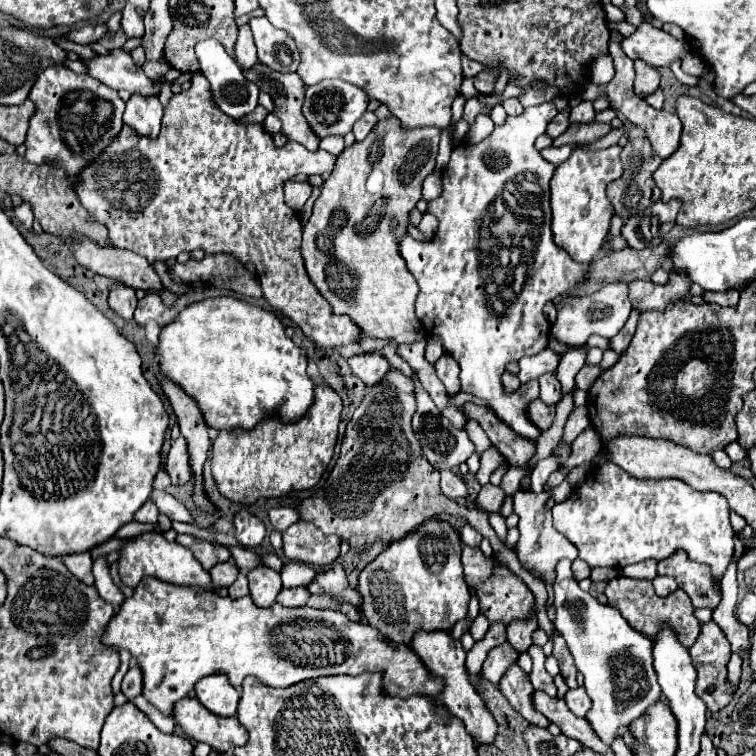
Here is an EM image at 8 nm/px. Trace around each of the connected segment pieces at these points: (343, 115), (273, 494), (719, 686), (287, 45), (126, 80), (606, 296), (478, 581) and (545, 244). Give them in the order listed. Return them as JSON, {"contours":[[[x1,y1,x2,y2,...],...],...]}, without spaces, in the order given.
{"contours":[[[322,80,314,86,306,88,306,100,304,100,304,118,308,120,312,132,320,138,332,136,332,134,348,134,354,126,354,122,366,112,368,96,360,88,354,88,354,84,346,84,344,80]],[[316,386,314,404,298,422,282,424,268,418,252,430,220,430,212,444,212,476,220,494,232,502,254,504,258,498,278,498,316,486,334,456,340,412,340,396,328,386]],[[708,622,708,624,702,624,702,630,700,630,700,636,698,640,688,648,688,654,692,658,692,664,698,672,698,678,696,678,696,694,706,702,706,708,708,712,718,712,722,710,724,706,730,704,736,688,728,682,728,670,726,670,726,664,730,660,730,642,726,640,726,636,722,634,722,630,714,624,714,622]],[[266,16,252,18,250,28,254,34,254,44,258,48,258,60,276,72,296,72,300,62,300,52,284,32,278,32]],[[120,48,110,50,108,54,96,54,94,58,82,58,88,74,96,80,100,80,102,84,114,88,114,90,128,90,130,94,140,92,140,94,150,94,150,92,158,92,168,83,182,85,186,81,190,81,192,73,182,73,178,80,167,82,164,80,162,84,152,84,152,80,142,72,142,68,138,68,132,62,132,56]],[[606,284,606,288,582,296,582,298,564,298,556,308,558,308,558,318,552,326,552,336,558,338,560,342,568,346,580,346,587,343,590,334,598,334,604,338,616,336,622,326,626,324,632,304,626,294,626,284]],[[462,542,462,566,468,588,478,596,480,614,484,614,490,624,502,622,508,626,512,620,528,620,536,616,536,598,532,590,506,564,500,564,494,556,486,558,478,546,472,548]],[[544,102,544,104,538,104,538,106,530,106,524,110,522,116,508,116,506,118,506,124,504,126,496,126,492,130,492,134,488,138,484,138,480,144,476,146,456,146,454,152,452,152,452,158,450,158,450,164,448,168,444,170,444,176,442,176,442,184,444,184,444,194,436,200,430,202,430,210,438,220,440,220,440,226,438,226,438,232,436,236,430,240,430,242,418,242,414,238,402,238,400,242,400,252,402,252,402,258,406,260,408,264,408,270,412,272,412,276,416,278,418,282,418,300,416,300,416,316,422,320,424,328,428,330,428,334,434,334,434,336,440,336,442,338,442,344,444,344,444,350,446,354,450,354,458,364,460,364,460,380,462,380,462,390,464,392,470,392,478,398,484,398,490,402,490,408,496,412,496,416,500,416,500,420,504,420,506,424,510,424,510,428,514,428,514,432,518,432,520,436,526,436,526,438,532,438,536,440,540,436,540,430,534,428,534,424,530,424,530,418,526,416,526,404,532,400,532,398,538,398,540,394,540,386,538,382,528,382,528,384,522,384,522,388,514,394,506,394,504,388,502,388,502,380,500,376,504,374,504,366,508,362,518,362,520,358,524,356,534,356,538,352,542,352,548,344,548,336,550,336,550,322,546,320,546,316,542,314,542,308,546,302,554,300,558,294,562,294,564,290,570,290,570,288,576,288,584,282,580,282,582,278,582,272,586,272,586,268,591,266,591,263,579,263,574,260,570,260,570,256,566,256,566,252,558,252,558,248,554,248,554,240,552,240,552,232,550,232,550,194,548,194,548,184,550,184,550,176,554,174,554,164,546,162,540,152,534,148,534,140,538,134,544,134,546,132,546,126,548,122,558,114,558,108,554,106,554,102]]]}

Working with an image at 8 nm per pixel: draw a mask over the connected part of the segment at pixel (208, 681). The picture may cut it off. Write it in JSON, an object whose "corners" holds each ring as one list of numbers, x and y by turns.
{"corners":[[212,674,196,682,196,698,204,708,218,716,236,716,240,694,224,674]]}

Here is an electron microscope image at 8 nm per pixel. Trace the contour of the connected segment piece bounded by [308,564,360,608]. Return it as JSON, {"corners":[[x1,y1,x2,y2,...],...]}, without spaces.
{"corners":[[340,564,332,566,330,570,326,572,320,572,310,584,308,584,308,590,312,594,328,594,328,596,334,596,342,602,350,602,352,606,360,606,360,594,358,590,350,588,348,580,346,580,346,572]]}

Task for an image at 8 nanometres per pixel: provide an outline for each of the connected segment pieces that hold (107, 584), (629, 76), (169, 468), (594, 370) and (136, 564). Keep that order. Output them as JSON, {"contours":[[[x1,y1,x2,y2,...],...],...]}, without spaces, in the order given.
{"contours":[[[98,558,98,560,94,562,94,566,92,566,92,572,94,572,94,578,96,578,94,586,98,588,100,596,102,596,106,602,110,602,110,604,114,604,114,606,118,608,118,606,124,602,124,594,122,594,122,590,112,582,110,572,108,572,108,566,106,566,106,558]],[[612,30,612,38,610,38,610,56,614,58,614,68,616,68,614,78,612,78,610,84,606,84,606,86,598,86,598,84,592,84,592,82,586,84,586,88,582,90,582,98,584,98,584,100,594,100,596,96,606,94,612,106,616,106,634,126,638,126,638,128,642,128,642,130,646,132,646,136,648,136,648,140,650,140,654,152,656,152,660,158,668,158,668,156,678,148,678,144,680,144,680,132,682,132,680,118,678,118,676,114,670,114,670,112,652,108,648,102,644,102,642,98,638,98,638,96,634,94,634,90,632,90,634,74,636,74,636,72,634,72,634,62,622,52,620,40,622,40,622,36,620,36,618,32]],[[180,436,166,458,166,472,172,478,172,484,186,484,192,478,192,468,190,468,190,456,188,456,188,446,184,436]],[[586,362,575,378,577,388,588,391,601,373,599,366,591,366]],[[142,532,134,538,130,538,122,550,118,560,118,574,122,584,136,588,144,576,154,576,158,580,178,584,178,586,204,586,210,588,210,574,190,556,188,548,182,548,176,542,166,542,166,538,160,532]]]}

